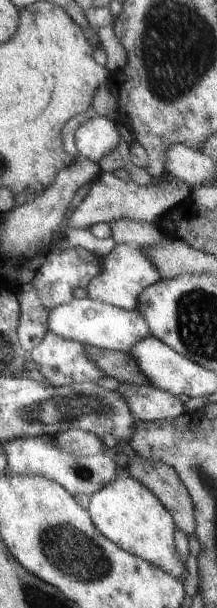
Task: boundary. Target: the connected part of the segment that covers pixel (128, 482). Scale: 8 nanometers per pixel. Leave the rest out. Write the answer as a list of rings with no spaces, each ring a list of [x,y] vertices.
[[[120,465],[116,479],[92,497],[88,509],[92,513],[96,527],[100,527],[100,531],[108,539],[118,543],[126,551],[140,555],[146,561],[156,563],[166,573],[184,581],[188,571],[186,571],[186,563],[180,559],[180,553],[176,547],[178,523],[172,517],[172,511],[154,495],[154,491],[150,487],[146,487],[144,483],[138,481],[130,473],[128,467]]]

